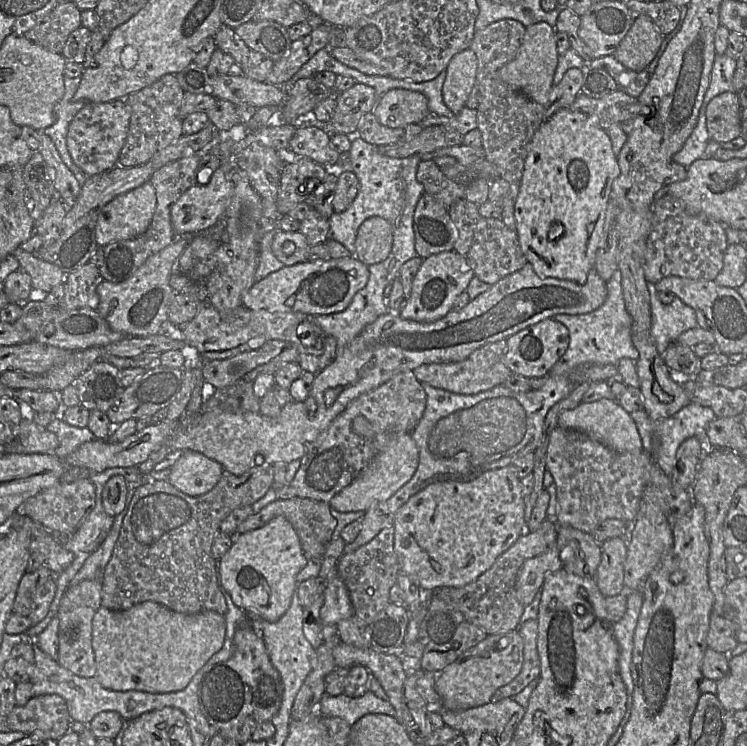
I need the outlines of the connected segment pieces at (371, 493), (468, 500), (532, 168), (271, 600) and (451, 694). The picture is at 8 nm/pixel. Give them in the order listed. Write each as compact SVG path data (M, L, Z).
M356 416L351 427L355 434L371 440L375 456L350 485L330 500L330 507L342 513L367 511L373 503L389 499L412 478L419 464L419 450L411 433L376 434L364 416Z
M513 465L489 470L470 482L436 481L412 496L394 518L394 550L399 573L410 577L424 592L441 587L464 587L494 564L525 532L525 497Z
M563 108L541 124L528 146L528 155L524 164L521 186L515 203L516 232L520 247L527 261L531 263L535 272L540 277L571 280L580 285L586 283L589 270L595 267L597 250L599 247L602 247L607 204L610 198L612 184L619 175L620 167L612 149L611 140L606 131L600 127L595 116L590 116L570 108Z
M276 516L261 528L230 537L233 544L219 560L222 586L249 619L278 621L291 605L297 574L307 565L296 531L284 516Z
M518 629L488 635L436 675L435 690L448 710L461 711L485 705L492 701L500 687L509 684L520 673L523 660L524 640Z

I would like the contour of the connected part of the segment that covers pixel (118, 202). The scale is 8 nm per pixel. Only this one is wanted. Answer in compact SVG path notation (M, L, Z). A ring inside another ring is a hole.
M150 181L115 197L97 217L95 235L98 246L135 239L144 234L156 205L156 192Z

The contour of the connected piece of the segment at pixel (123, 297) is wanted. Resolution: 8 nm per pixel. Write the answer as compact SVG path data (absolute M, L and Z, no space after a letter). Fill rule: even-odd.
M176 236L167 247L149 256L127 279L119 283L102 281L97 287L97 312L111 329L127 337L147 337L166 330L169 306L176 294L169 285L170 276L177 271L177 262L192 236Z

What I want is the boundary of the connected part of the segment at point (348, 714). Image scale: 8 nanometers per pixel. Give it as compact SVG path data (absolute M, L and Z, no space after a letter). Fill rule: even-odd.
M371 691L363 696L351 698L345 694L321 698L317 712L323 716L334 716L345 720L350 726L367 714L384 714L395 717L395 710L388 700L378 698Z

